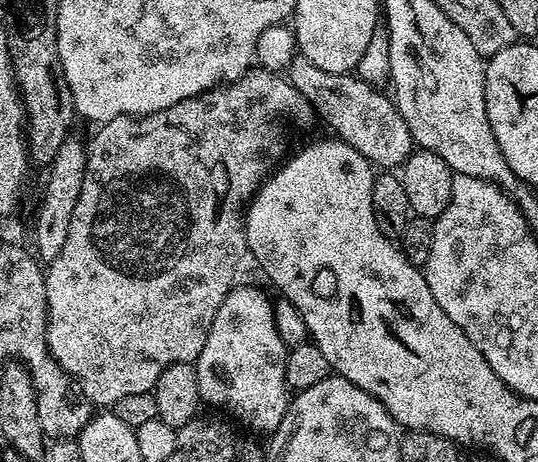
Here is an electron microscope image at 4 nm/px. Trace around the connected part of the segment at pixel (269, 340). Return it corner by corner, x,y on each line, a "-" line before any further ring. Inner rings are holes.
235,285
224,304
220,304
208,340
204,340
204,348
194,363
199,399
223,410
218,411
223,415
231,414
226,416
235,423
243,422
247,431
259,430
263,436
273,434
290,406
291,395
284,376
287,353
284,340
276,332
271,295
254,286

